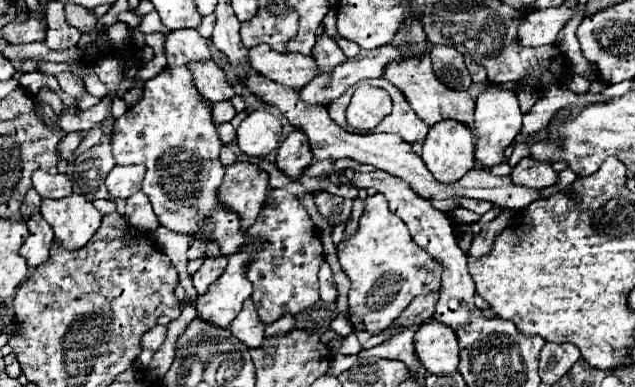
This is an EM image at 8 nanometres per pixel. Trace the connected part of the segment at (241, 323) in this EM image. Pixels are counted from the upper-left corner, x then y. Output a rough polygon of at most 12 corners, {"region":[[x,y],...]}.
{"region":[[252,300],[230,330],[248,348],[264,342],[264,322]]}

